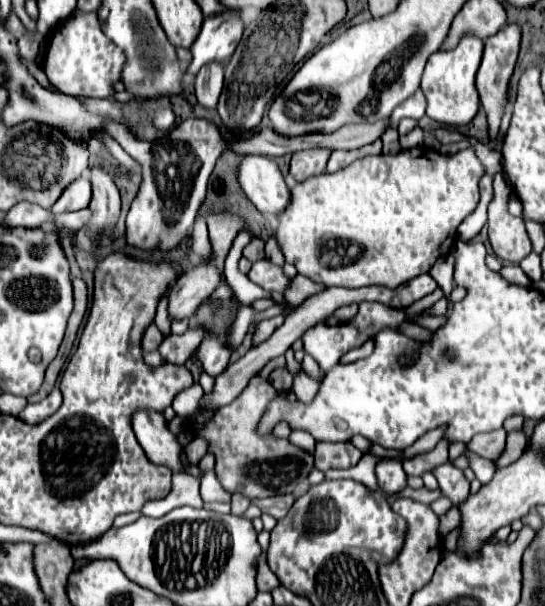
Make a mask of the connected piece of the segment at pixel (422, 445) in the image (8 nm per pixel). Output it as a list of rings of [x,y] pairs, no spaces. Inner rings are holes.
[[[443,425],[435,430],[429,431],[423,437],[418,439],[412,446],[403,451],[403,455],[408,458],[416,454],[426,453],[431,451],[437,443],[442,439],[446,426]]]

